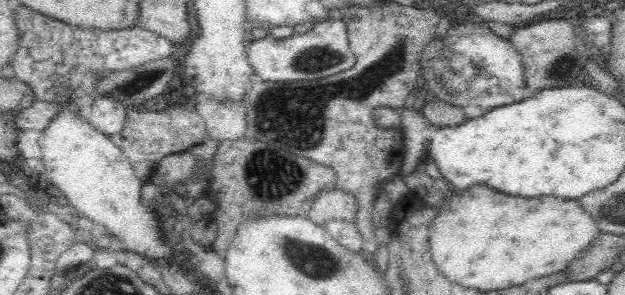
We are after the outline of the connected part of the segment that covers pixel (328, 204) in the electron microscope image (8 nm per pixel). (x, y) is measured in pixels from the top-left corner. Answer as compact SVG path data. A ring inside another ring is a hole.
M331 187L322 190L313 199L312 209L305 215L316 225L321 225L330 221L330 219L342 219L352 222L358 211L358 202L356 202L353 193Z

